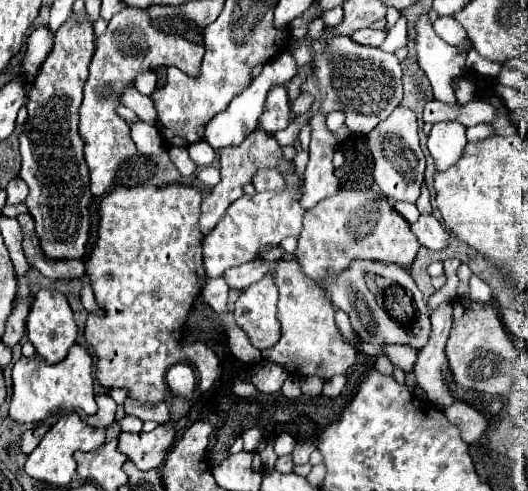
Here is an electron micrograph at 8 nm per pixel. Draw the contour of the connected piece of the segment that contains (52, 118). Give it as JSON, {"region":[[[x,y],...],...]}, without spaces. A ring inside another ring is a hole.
{"region":[[[70,17],[54,35],[54,47],[42,63],[42,71],[32,83],[30,99],[28,99],[28,119],[24,123],[24,131],[20,135],[20,153],[22,153],[22,169],[20,179],[26,181],[30,193],[26,197],[26,207],[36,221],[36,233],[40,239],[42,251],[50,259],[82,259],[88,245],[90,231],[90,213],[88,205],[92,193],[88,189],[88,167],[84,161],[84,141],[78,133],[78,107],[82,103],[82,87],[88,79],[88,65],[94,55],[94,35],[92,25],[86,17],[84,23],[76,23]]]}

